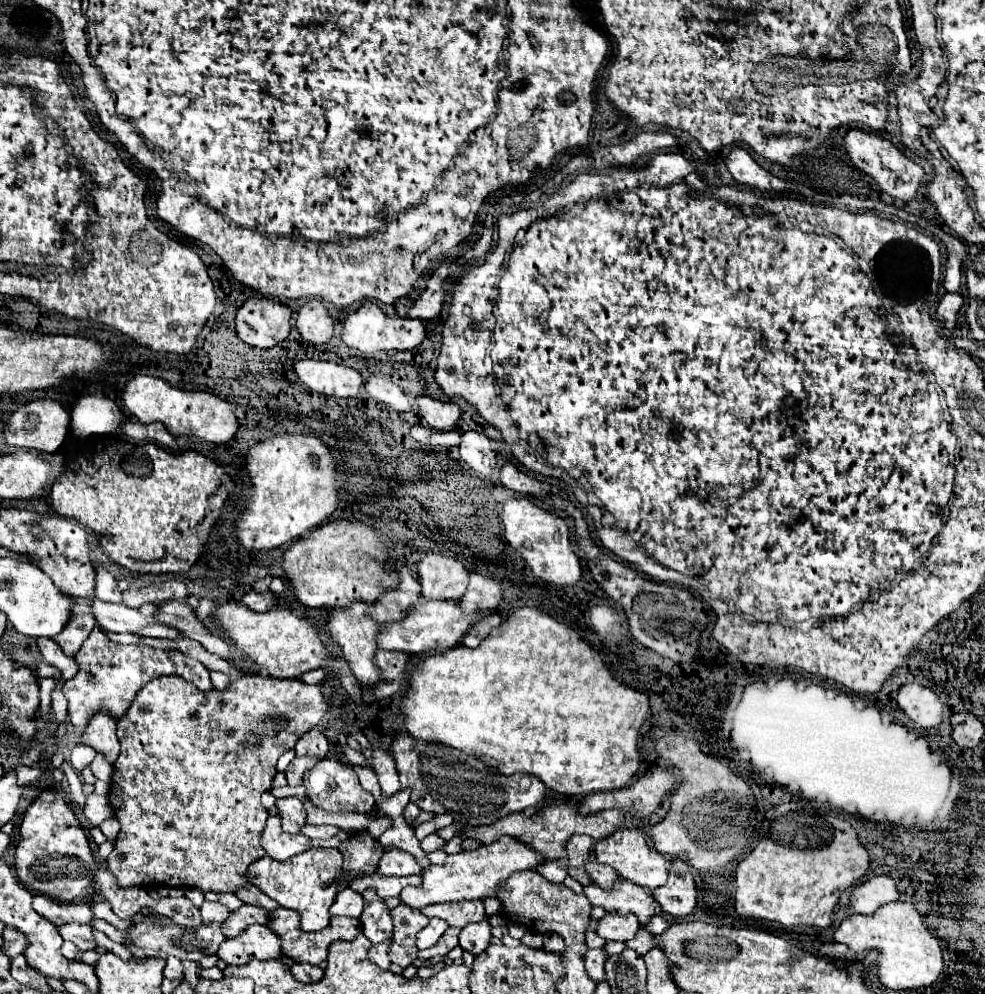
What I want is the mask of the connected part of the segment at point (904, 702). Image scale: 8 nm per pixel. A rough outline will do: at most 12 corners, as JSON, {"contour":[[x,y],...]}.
{"contour":[[904,684],[896,696],[920,728],[936,728],[944,704],[926,686]]}

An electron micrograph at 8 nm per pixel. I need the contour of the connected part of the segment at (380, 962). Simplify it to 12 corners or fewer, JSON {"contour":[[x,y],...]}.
{"contour":[[390,940],[372,944],[370,962],[388,970]]}

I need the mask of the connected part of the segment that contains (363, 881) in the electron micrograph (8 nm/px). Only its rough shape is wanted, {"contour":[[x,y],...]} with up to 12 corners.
{"contour":[[368,876],[350,888],[376,890],[378,898],[400,896],[404,886],[418,886],[420,876]]}

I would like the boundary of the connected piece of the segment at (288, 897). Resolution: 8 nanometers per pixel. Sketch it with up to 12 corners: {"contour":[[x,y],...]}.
{"contour":[[312,848],[252,862],[246,878],[300,930],[330,924],[338,894],[338,850]]}

